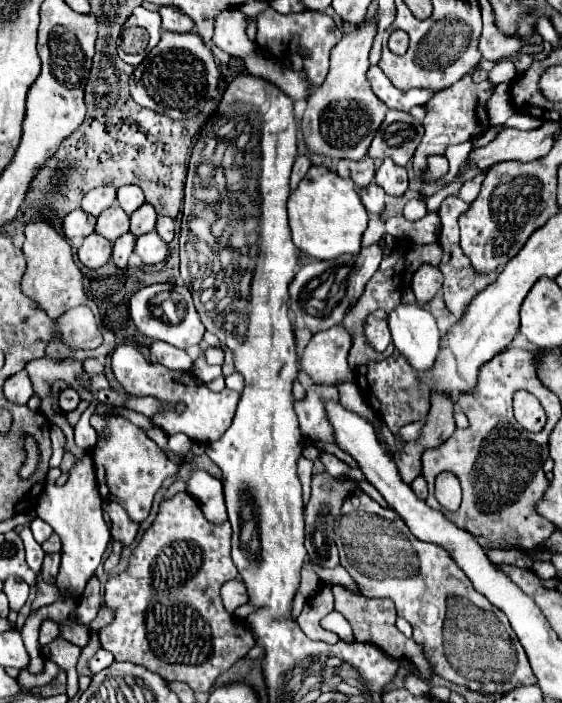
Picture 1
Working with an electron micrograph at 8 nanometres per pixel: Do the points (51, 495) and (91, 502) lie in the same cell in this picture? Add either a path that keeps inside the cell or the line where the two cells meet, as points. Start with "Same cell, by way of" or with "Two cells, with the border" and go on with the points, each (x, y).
Same cell, by way of (71, 503)

